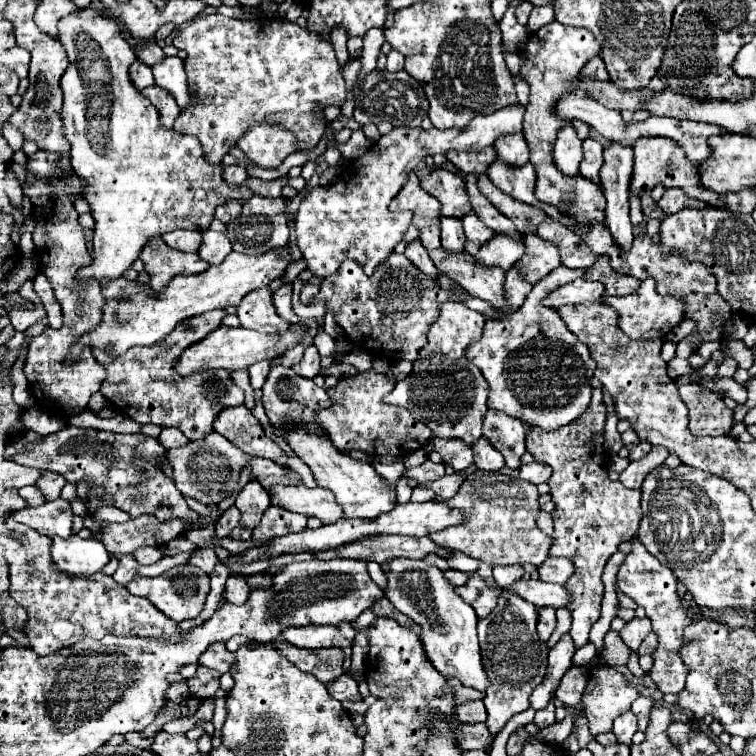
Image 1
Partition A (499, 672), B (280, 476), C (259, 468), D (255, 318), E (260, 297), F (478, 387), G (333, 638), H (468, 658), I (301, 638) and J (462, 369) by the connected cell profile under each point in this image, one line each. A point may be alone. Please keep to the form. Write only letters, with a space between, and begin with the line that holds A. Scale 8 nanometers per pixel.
A
B C
D E
F J
G I
H

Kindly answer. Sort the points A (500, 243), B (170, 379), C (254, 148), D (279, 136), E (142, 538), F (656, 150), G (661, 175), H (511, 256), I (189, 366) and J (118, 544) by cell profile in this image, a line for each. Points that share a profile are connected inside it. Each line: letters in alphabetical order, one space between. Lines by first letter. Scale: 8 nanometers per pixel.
A H
B
C D
E J
F G
I

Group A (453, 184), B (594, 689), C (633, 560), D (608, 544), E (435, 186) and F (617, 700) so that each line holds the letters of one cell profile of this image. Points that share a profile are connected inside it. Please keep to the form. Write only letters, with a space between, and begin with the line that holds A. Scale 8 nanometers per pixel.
A E
B F
C
D

